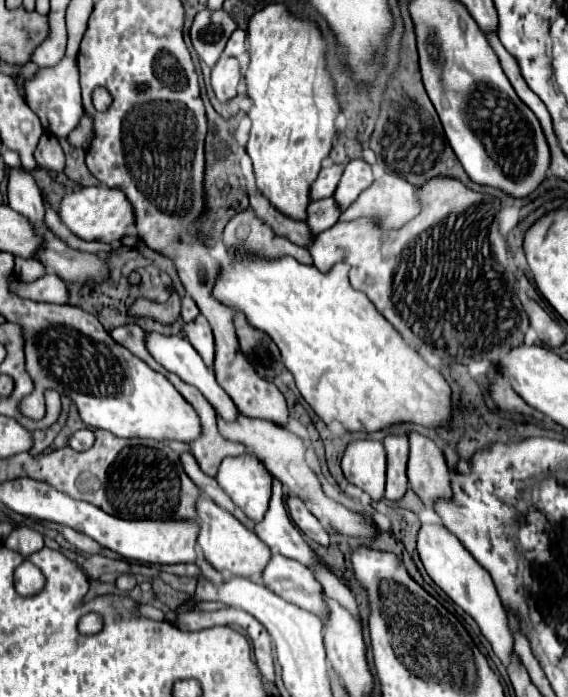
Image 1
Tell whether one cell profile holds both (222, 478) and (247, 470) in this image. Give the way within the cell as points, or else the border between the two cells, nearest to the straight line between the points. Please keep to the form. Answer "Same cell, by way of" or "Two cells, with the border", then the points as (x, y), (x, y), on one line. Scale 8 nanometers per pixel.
Same cell, by way of (235, 473)

